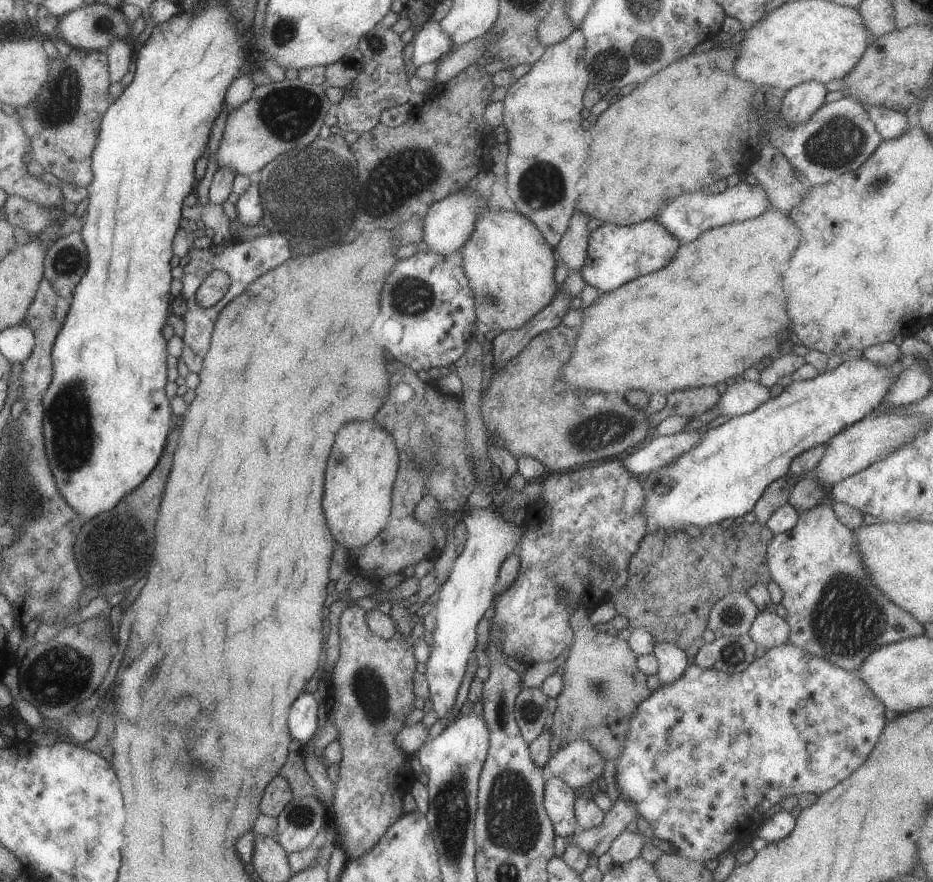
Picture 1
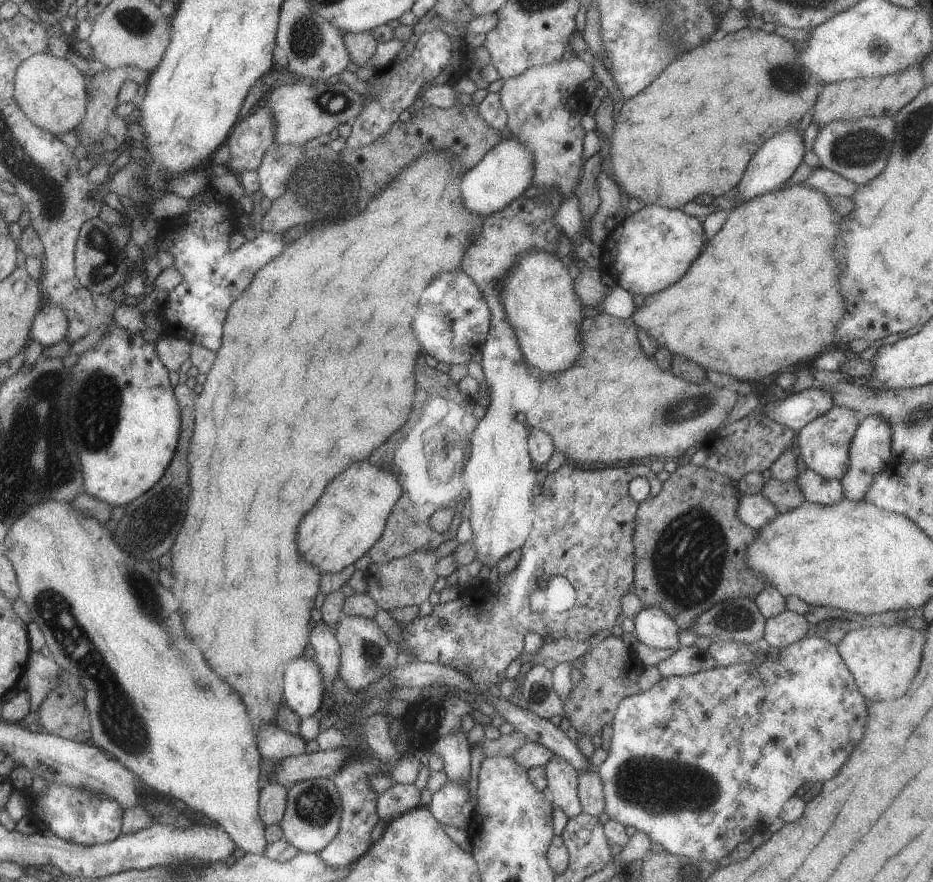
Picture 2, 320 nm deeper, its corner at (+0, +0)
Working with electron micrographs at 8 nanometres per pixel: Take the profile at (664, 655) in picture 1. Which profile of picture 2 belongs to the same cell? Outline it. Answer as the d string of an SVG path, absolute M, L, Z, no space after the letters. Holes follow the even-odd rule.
M641 607L632 619L637 641L656 649L680 648L677 623L659 607Z

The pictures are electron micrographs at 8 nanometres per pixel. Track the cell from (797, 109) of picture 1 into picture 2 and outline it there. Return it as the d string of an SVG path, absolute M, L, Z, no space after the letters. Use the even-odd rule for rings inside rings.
M797 124L781 131L777 136L773 136L773 138L769 138L769 140L753 154L753 158L749 160L749 164L747 164L747 168L745 168L745 174L741 176L739 184L736 184L737 194L733 198L736 200L736 206L746 203L748 200L767 191L778 189L783 182L789 180L789 177L795 172L795 168L797 168L799 162L803 160L804 155L802 137L795 132L796 127Z

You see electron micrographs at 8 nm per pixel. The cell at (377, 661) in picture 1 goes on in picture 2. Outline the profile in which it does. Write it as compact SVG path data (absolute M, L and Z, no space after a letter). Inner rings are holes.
M357 615L343 616L334 633L340 646L338 675L349 688L359 690L365 685L381 681L386 672L395 666L399 652L373 619Z

